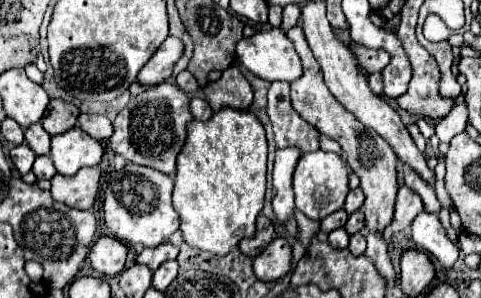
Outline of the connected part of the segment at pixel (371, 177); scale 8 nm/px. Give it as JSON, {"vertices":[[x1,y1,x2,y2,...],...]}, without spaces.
{"vertices":[[292,27,286,33,286,37,294,43,296,53,300,55,302,67,304,67,302,77,290,83,292,107,298,111,298,115,304,121,314,125,326,137,330,137,330,139,340,143,340,147,344,149,344,157,350,163,352,171,360,177,360,189,366,195,364,205,362,205,362,213,366,215,364,227,366,227,366,231,380,231,382,233,384,227,390,225,392,215,394,215,394,199,396,199,396,191,398,191,398,185,396,185,396,155,394,155,392,147,376,131,364,127,328,91,328,87,326,87,324,79,322,79,322,71,320,71,320,67,318,67,318,63,312,54,302,27]]}

